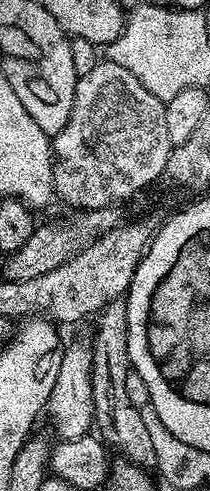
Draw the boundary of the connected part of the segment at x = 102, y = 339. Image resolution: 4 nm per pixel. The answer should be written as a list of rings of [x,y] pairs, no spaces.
[[[125,300],[108,303],[97,314],[98,326],[92,336],[94,366],[92,367],[92,395],[94,396],[94,423],[101,440],[111,450],[119,449],[121,456],[147,471],[156,466],[156,451],[152,448],[152,439],[148,427],[142,418],[142,409],[128,399],[124,381],[132,372],[128,355],[128,321],[126,319]]]

